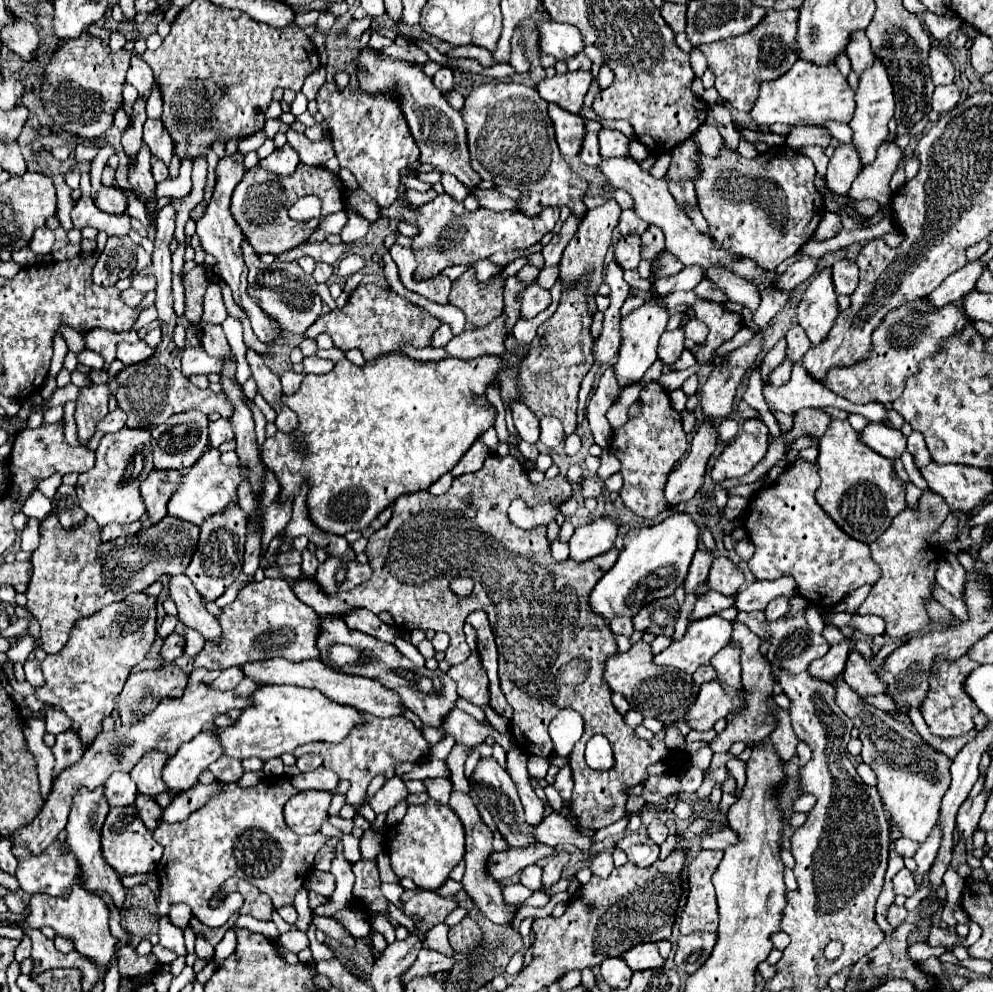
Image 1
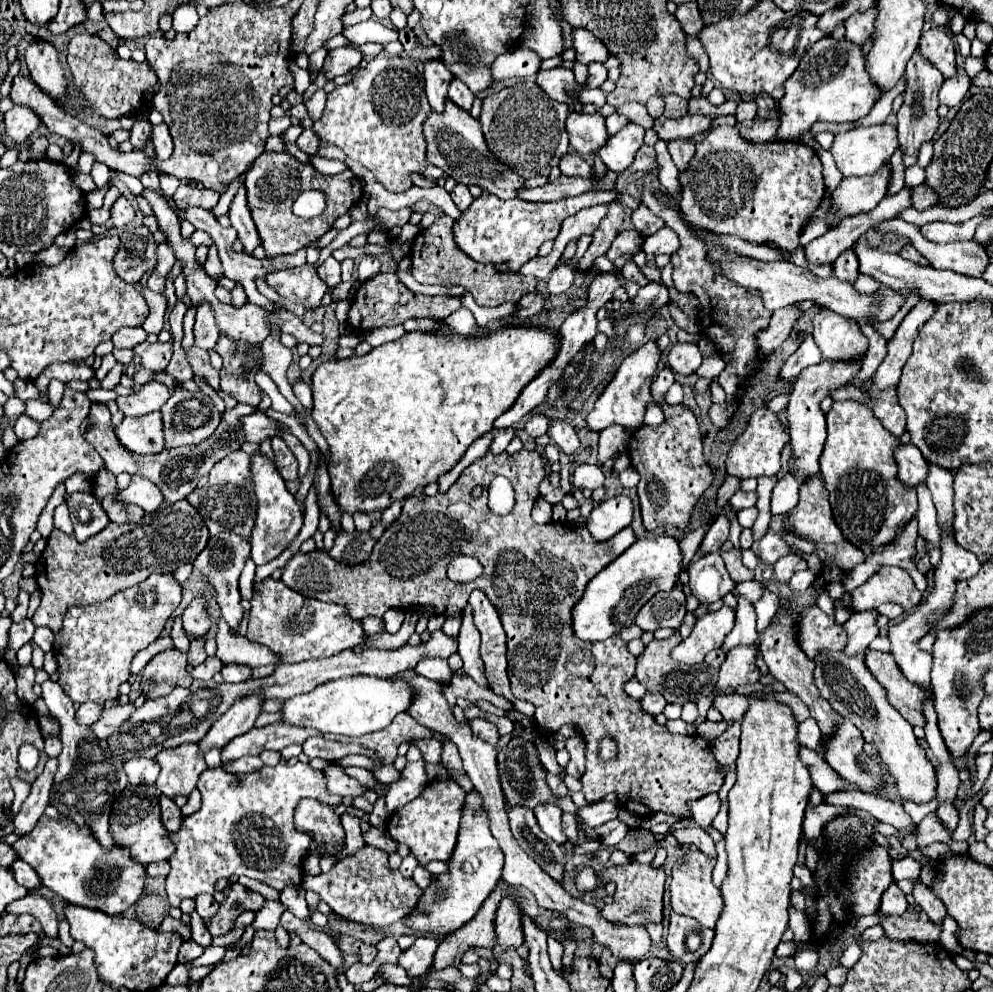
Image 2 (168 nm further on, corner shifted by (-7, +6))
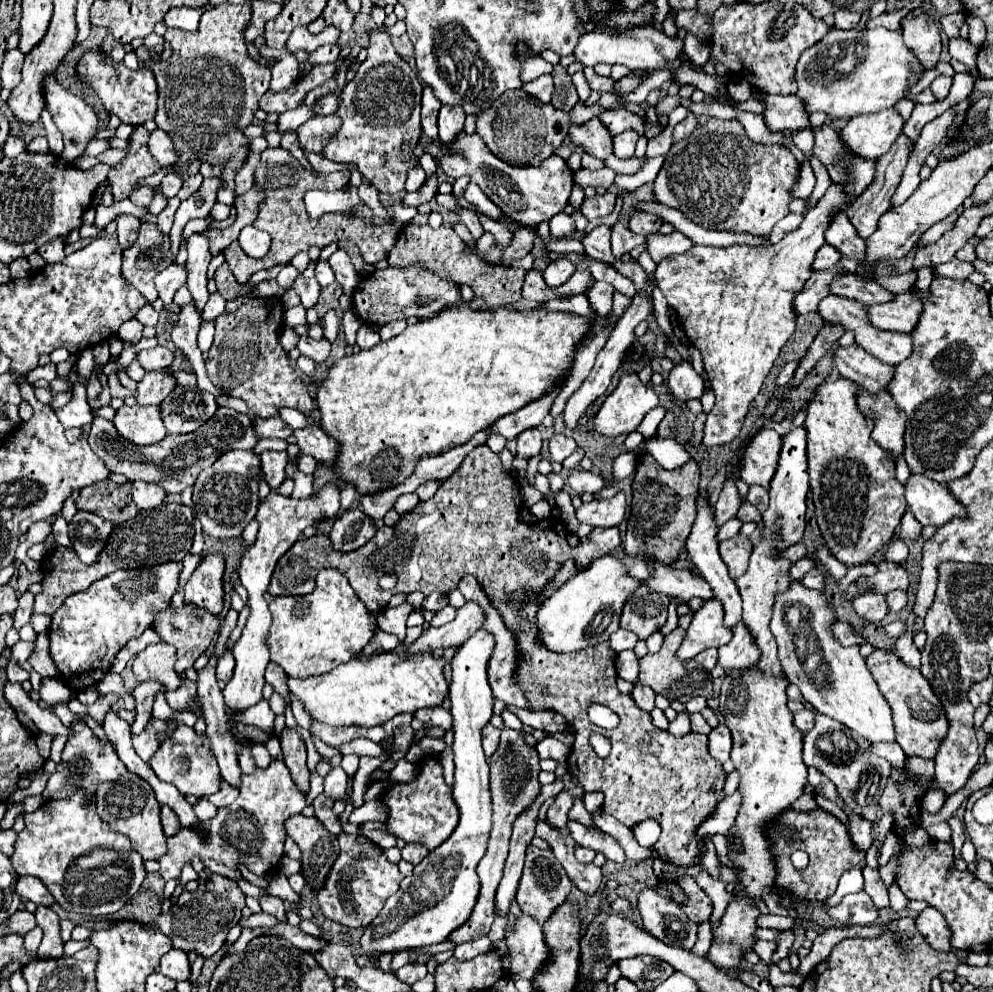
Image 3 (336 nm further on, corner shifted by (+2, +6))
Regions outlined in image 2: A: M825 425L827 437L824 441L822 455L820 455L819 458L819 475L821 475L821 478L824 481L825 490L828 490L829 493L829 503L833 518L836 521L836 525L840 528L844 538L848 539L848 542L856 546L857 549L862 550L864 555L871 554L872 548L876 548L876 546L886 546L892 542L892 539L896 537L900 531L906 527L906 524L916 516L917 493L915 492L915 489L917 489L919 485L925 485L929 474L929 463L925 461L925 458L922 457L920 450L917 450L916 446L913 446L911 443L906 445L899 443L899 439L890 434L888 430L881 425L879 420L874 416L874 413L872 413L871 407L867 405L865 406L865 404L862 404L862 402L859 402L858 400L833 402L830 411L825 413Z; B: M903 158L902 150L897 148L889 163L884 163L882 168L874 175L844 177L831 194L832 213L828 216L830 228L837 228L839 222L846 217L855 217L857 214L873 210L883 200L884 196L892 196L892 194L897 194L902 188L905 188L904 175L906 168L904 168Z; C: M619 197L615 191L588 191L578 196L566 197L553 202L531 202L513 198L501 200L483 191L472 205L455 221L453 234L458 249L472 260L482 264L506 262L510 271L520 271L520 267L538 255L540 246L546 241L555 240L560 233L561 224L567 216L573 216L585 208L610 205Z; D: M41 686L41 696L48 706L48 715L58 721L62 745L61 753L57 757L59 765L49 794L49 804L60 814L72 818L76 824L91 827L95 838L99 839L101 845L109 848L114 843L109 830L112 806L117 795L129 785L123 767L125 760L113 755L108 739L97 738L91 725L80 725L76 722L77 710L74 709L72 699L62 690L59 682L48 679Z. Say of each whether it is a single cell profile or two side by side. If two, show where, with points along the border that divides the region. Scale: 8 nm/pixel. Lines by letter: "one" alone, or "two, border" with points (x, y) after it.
A: two, border (899, 443), (894, 450), (894, 459), (897, 465), (896, 478), (907, 488), (914, 489)
B: two, border (889, 162), (890, 179), (886, 188), (887, 194)
C: one
D: one

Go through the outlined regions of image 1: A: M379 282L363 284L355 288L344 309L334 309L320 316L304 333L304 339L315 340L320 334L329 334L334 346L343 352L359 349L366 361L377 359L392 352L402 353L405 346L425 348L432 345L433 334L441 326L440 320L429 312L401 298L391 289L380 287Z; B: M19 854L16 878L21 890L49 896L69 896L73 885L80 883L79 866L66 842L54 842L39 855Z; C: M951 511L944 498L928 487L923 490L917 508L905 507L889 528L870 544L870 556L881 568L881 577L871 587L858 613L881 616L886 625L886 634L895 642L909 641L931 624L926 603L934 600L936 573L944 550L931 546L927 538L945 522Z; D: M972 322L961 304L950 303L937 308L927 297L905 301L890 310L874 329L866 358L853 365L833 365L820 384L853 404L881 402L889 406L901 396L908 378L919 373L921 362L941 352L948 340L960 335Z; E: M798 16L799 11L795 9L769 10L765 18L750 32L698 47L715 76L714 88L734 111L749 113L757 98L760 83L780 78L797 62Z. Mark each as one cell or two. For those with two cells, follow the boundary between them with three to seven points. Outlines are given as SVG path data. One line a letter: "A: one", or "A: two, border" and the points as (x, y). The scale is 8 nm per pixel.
A: one
B: one
C: one
D: one
E: one

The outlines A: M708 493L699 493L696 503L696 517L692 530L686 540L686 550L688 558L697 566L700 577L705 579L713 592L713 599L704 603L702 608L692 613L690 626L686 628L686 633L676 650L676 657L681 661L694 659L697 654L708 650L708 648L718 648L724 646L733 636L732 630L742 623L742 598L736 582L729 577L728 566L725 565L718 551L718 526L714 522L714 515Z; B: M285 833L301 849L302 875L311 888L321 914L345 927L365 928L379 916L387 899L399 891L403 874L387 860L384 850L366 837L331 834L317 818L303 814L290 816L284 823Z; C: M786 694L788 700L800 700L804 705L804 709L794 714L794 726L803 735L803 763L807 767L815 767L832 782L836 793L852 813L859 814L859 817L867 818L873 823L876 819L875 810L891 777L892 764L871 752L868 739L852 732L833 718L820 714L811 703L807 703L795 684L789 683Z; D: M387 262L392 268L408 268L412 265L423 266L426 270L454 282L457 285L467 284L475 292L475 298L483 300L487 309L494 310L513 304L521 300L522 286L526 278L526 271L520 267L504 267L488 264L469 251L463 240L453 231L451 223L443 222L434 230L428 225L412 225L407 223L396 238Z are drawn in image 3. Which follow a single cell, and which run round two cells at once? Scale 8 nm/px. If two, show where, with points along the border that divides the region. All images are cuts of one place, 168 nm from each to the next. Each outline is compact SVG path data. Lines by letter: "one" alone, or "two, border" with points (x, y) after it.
A: two, border (714, 596), (723, 608), (723, 623), (731, 631)
B: two, border (338, 835), (338, 855), (332, 863), (323, 883), (317, 888), (311, 889)
C: two, border (804, 709), (806, 708), (812, 713), (814, 723), (810, 730), (803, 735)
D: one

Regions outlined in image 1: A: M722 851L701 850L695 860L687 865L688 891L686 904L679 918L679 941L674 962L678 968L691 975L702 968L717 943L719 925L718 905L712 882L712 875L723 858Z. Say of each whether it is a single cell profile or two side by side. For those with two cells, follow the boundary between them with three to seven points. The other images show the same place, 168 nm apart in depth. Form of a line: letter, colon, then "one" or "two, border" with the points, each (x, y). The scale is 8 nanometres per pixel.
A: two, border (716, 933), (694, 932), (681, 935)

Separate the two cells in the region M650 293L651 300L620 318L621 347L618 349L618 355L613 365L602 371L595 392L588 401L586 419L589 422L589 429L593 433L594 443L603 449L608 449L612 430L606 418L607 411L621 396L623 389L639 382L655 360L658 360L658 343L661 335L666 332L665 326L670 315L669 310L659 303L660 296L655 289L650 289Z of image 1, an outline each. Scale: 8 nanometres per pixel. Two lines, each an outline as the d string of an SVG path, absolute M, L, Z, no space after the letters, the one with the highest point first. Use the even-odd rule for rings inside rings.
M650 289L651 300L644 302L639 308L620 318L621 347L616 355L615 373L619 386L625 387L639 382L649 367L658 360L658 343L661 335L666 332L667 320L669 320L669 310L659 303L658 294L655 289Z
M614 365L602 371L597 382L595 392L588 401L586 419L593 433L594 443L603 449L608 449L612 428L606 414L615 400L623 393L623 388L618 384Z

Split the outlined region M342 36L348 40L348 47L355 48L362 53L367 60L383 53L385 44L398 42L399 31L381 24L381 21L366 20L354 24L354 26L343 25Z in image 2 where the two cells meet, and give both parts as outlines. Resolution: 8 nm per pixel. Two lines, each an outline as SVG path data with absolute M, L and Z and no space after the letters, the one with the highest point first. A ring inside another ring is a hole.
M366 20L354 24L354 26L343 25L342 36L353 44L367 44L369 42L388 44L389 42L398 42L399 31L381 24L381 21Z
M369 42L367 44L349 43L348 47L355 48L355 50L359 50L359 52L362 53L363 57L369 60L371 58L374 58L375 56L379 56L380 53L383 53L384 45L372 42Z

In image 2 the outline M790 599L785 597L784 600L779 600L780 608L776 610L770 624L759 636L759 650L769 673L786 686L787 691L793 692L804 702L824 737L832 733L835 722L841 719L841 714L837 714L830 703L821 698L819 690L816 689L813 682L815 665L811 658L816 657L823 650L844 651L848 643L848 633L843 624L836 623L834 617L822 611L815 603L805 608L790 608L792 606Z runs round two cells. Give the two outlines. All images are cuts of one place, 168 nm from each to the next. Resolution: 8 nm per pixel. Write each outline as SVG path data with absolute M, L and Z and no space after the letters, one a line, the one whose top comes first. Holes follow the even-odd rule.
M785 597L784 600L779 600L779 607L772 619L770 624L766 626L766 629L759 636L760 641L760 652L762 658L768 667L769 673L774 678L786 686L786 690L790 693L793 692L808 709L813 720L816 720L818 727L821 730L821 735L827 736L832 733L833 726L837 719L841 719L841 714L837 714L836 710L833 710L830 703L824 698L821 698L819 690L813 682L813 671L815 665L813 660L808 658L799 644L799 623L801 620L801 613L799 608L790 608L792 606L791 598Z
M815 603L805 608L799 608L801 620L799 623L800 648L808 658L814 658L820 651L844 651L848 643L848 633L843 624L836 623Z

